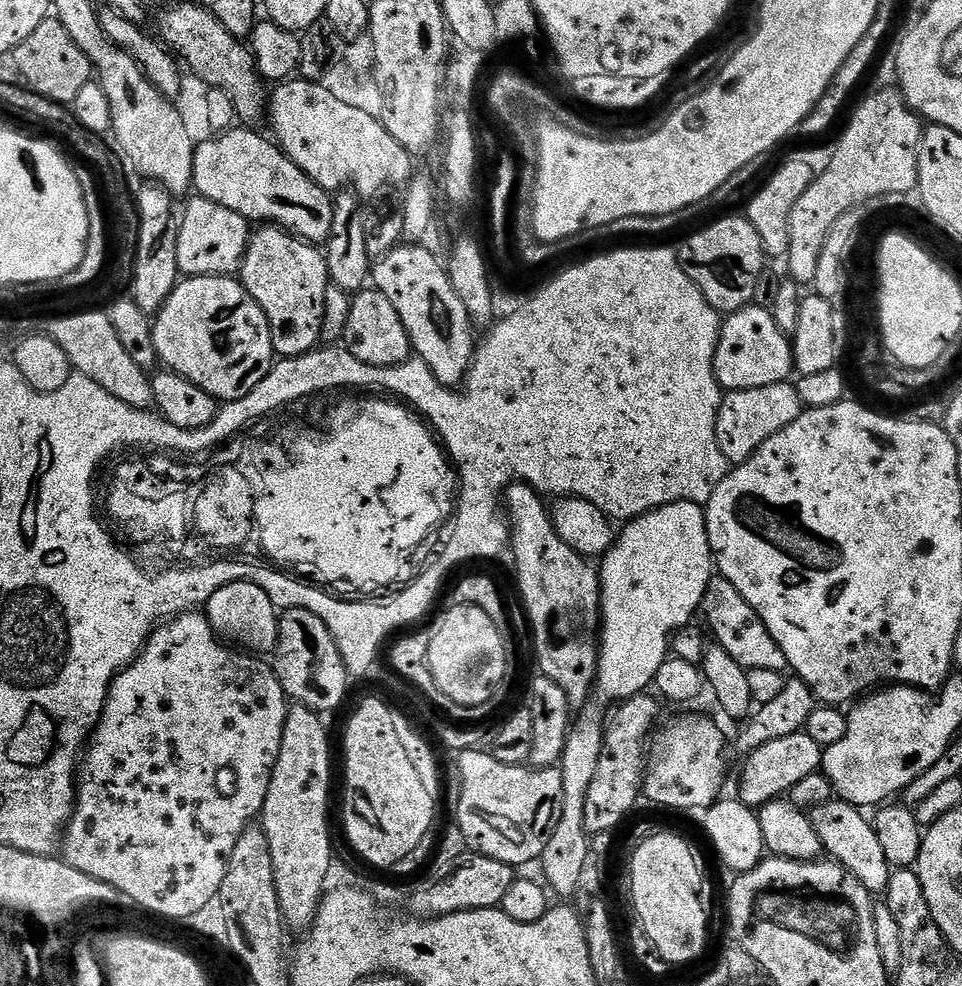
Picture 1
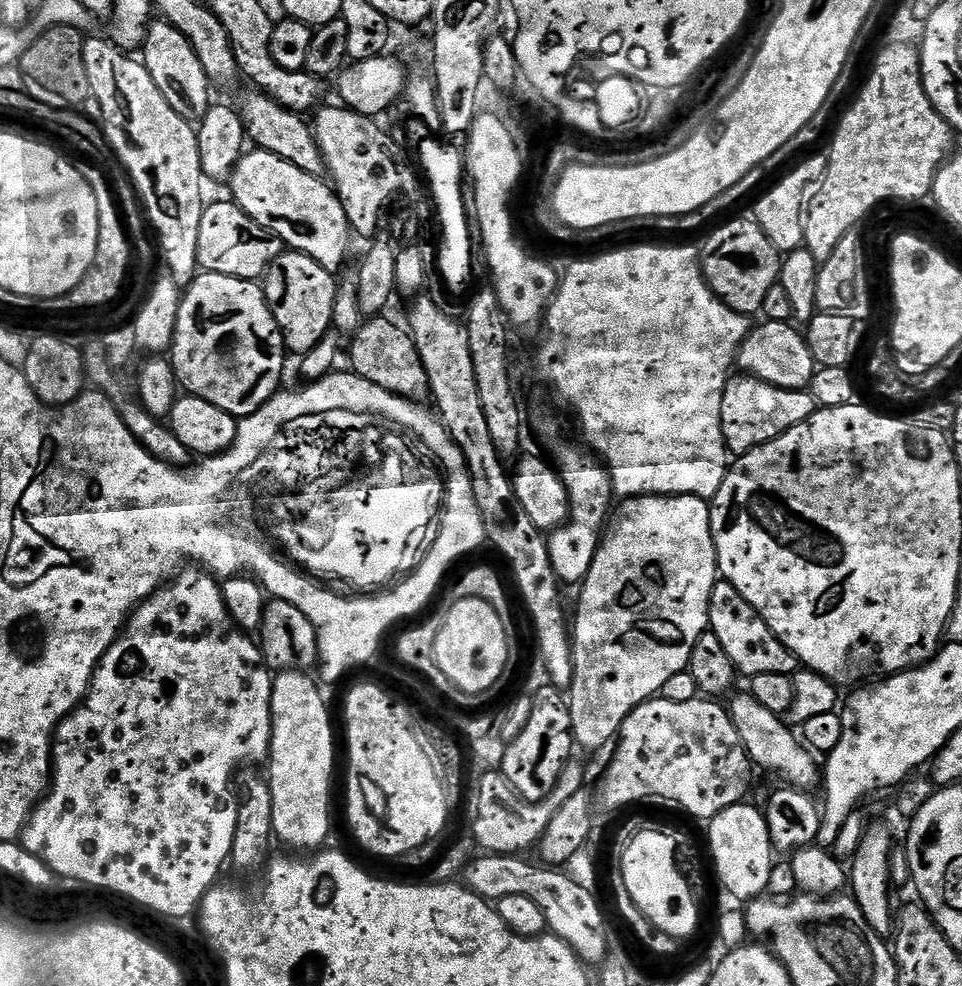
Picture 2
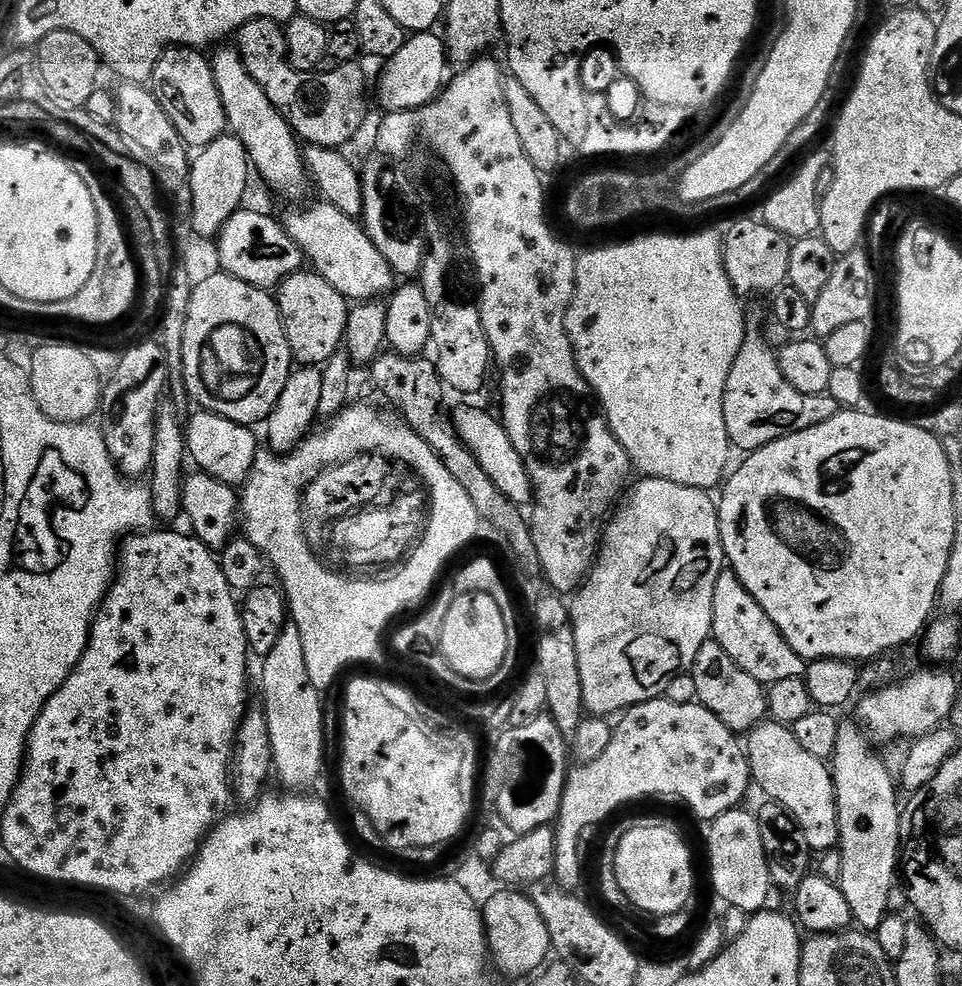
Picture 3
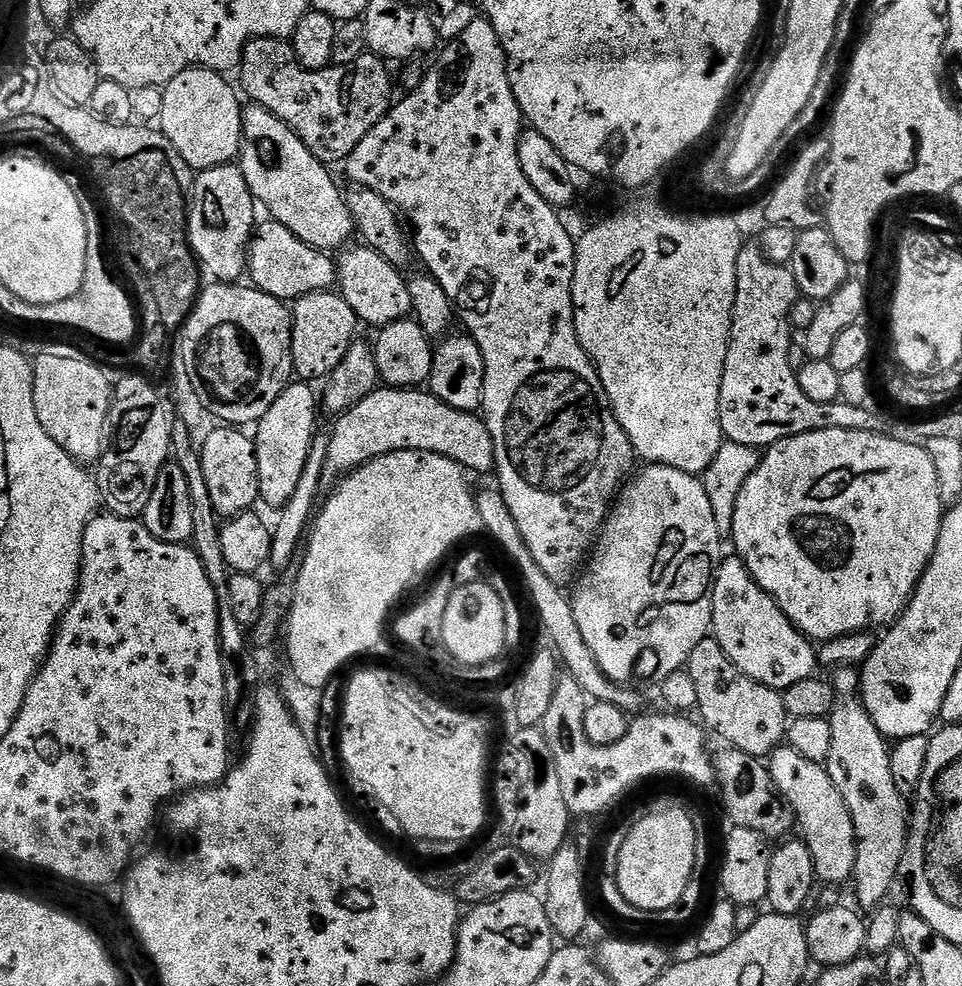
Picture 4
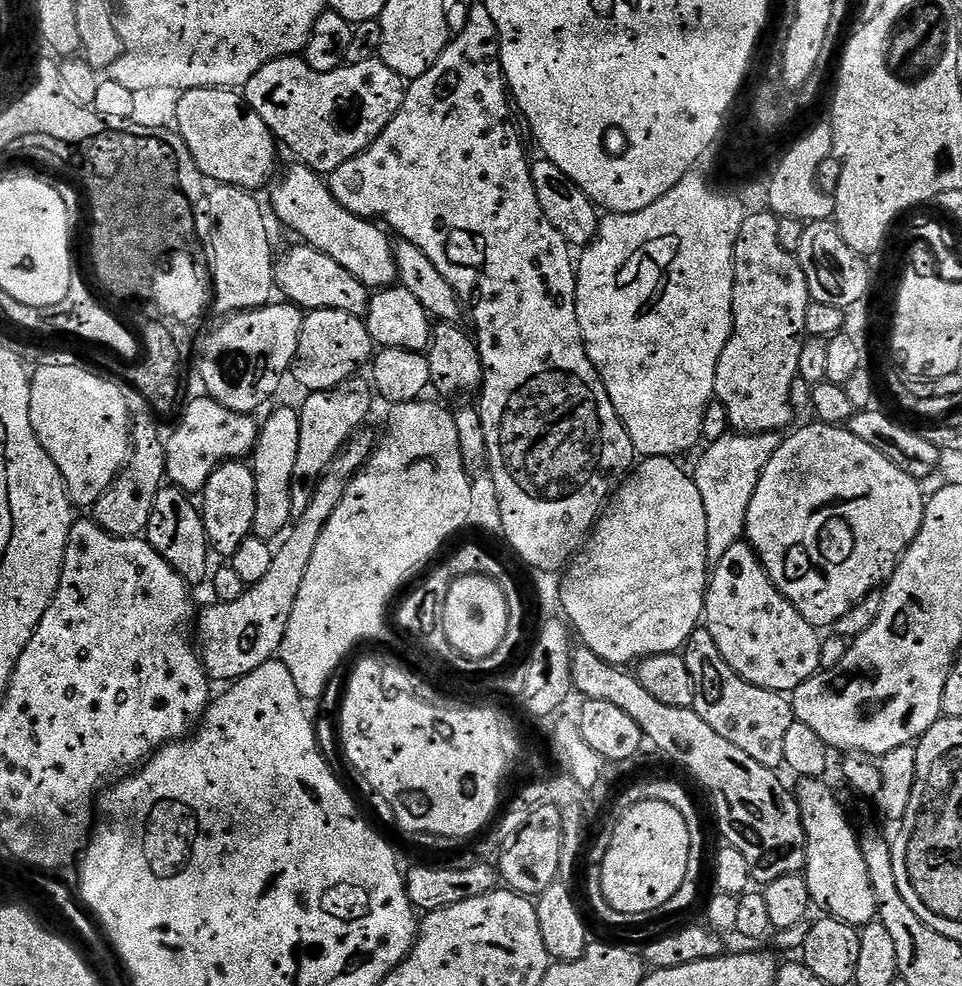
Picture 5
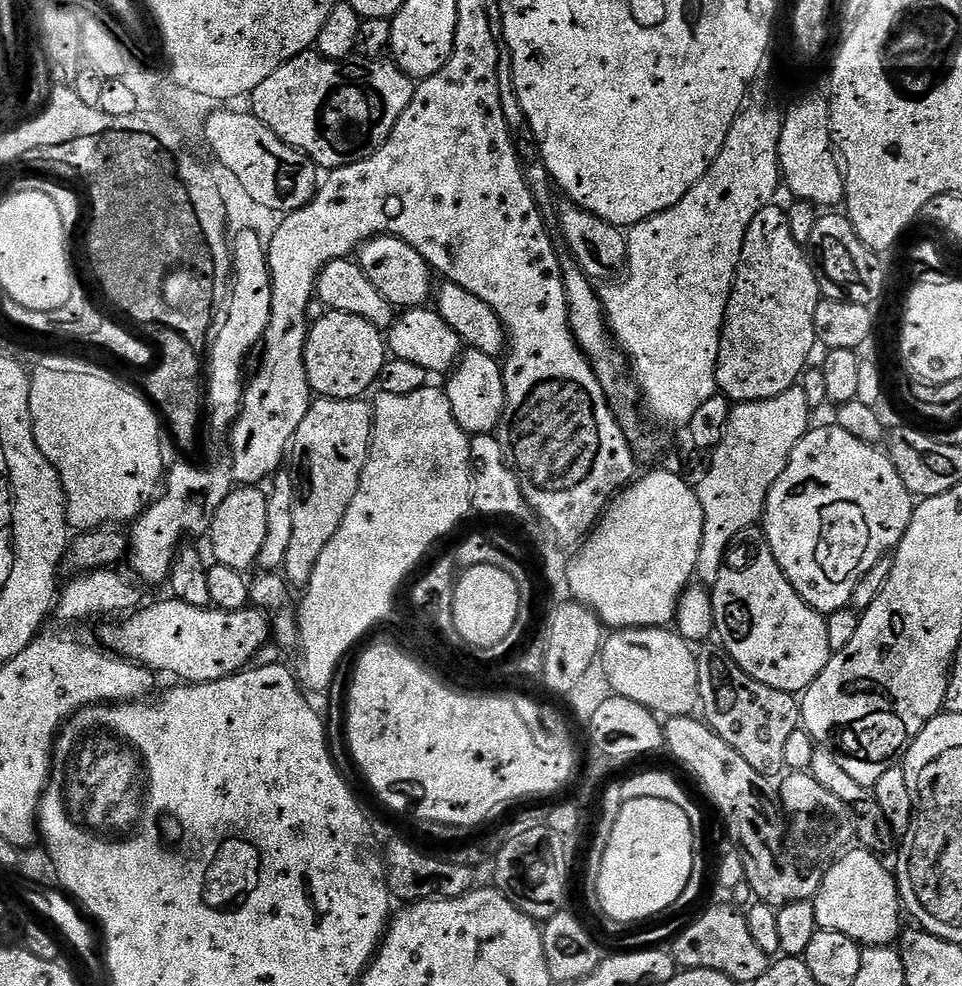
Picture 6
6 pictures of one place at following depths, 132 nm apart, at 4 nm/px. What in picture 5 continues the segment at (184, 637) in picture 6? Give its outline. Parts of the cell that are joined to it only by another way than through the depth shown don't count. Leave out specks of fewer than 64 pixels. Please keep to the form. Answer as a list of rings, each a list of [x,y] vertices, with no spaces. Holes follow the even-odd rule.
[[[368,430],[354,433],[317,482],[310,506],[295,517],[290,531],[279,541],[280,549],[278,546],[273,551],[273,564],[266,576],[245,590],[242,598],[225,604],[212,602],[201,616],[199,613],[195,617],[194,647],[213,681],[235,682],[258,670],[267,660],[277,659],[282,638],[286,638],[286,626],[290,626],[294,602],[298,602],[298,590],[302,590],[302,578],[306,578],[310,558],[314,558],[314,546],[318,546],[318,538],[326,522],[330,522],[330,514],[334,514],[338,502],[342,502],[348,483],[372,456],[377,443],[377,437],[372,437]]]

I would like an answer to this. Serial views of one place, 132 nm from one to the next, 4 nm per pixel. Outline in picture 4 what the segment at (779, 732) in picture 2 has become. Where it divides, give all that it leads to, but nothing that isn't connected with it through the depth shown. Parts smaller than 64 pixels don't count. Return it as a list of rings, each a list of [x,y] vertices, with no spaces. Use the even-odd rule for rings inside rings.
[[[789,746],[773,749],[767,757],[766,767],[772,775],[776,791],[792,809],[795,823],[804,831],[802,839],[814,858],[817,877],[825,884],[847,885],[854,870],[856,831],[850,818],[850,810],[844,804],[838,786],[834,786],[827,767],[823,763],[804,758]]]

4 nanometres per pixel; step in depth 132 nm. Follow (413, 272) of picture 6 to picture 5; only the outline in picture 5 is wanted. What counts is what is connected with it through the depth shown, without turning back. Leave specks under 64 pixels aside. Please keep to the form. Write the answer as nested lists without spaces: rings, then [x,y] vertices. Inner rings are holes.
[[[299,162],[293,163],[293,165],[293,168],[277,182],[276,189],[272,192],[272,208],[276,211],[277,218],[290,231],[297,232],[304,239],[301,241],[307,247],[316,248],[322,254],[330,254],[330,258],[334,258],[334,262],[338,262],[338,266],[350,270],[350,274],[354,274],[354,278],[358,278],[358,282],[362,282],[369,290],[393,287],[397,283],[393,237],[379,223],[350,214],[350,210],[342,207],[334,198],[332,191],[329,190],[327,179],[321,173],[315,172],[314,169],[307,168]]]

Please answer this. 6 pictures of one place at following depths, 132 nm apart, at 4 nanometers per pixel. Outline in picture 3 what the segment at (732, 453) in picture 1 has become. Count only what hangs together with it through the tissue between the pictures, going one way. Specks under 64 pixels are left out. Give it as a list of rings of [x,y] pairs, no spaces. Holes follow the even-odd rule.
[[[745,335],[742,350],[730,366],[730,378],[726,378],[724,391],[724,417],[728,443],[733,449],[741,448],[741,453],[756,452],[762,446],[798,430],[810,430],[810,426],[822,426],[841,411],[838,402],[827,394],[815,396],[802,394],[786,382],[780,369],[777,353],[759,335]]]

